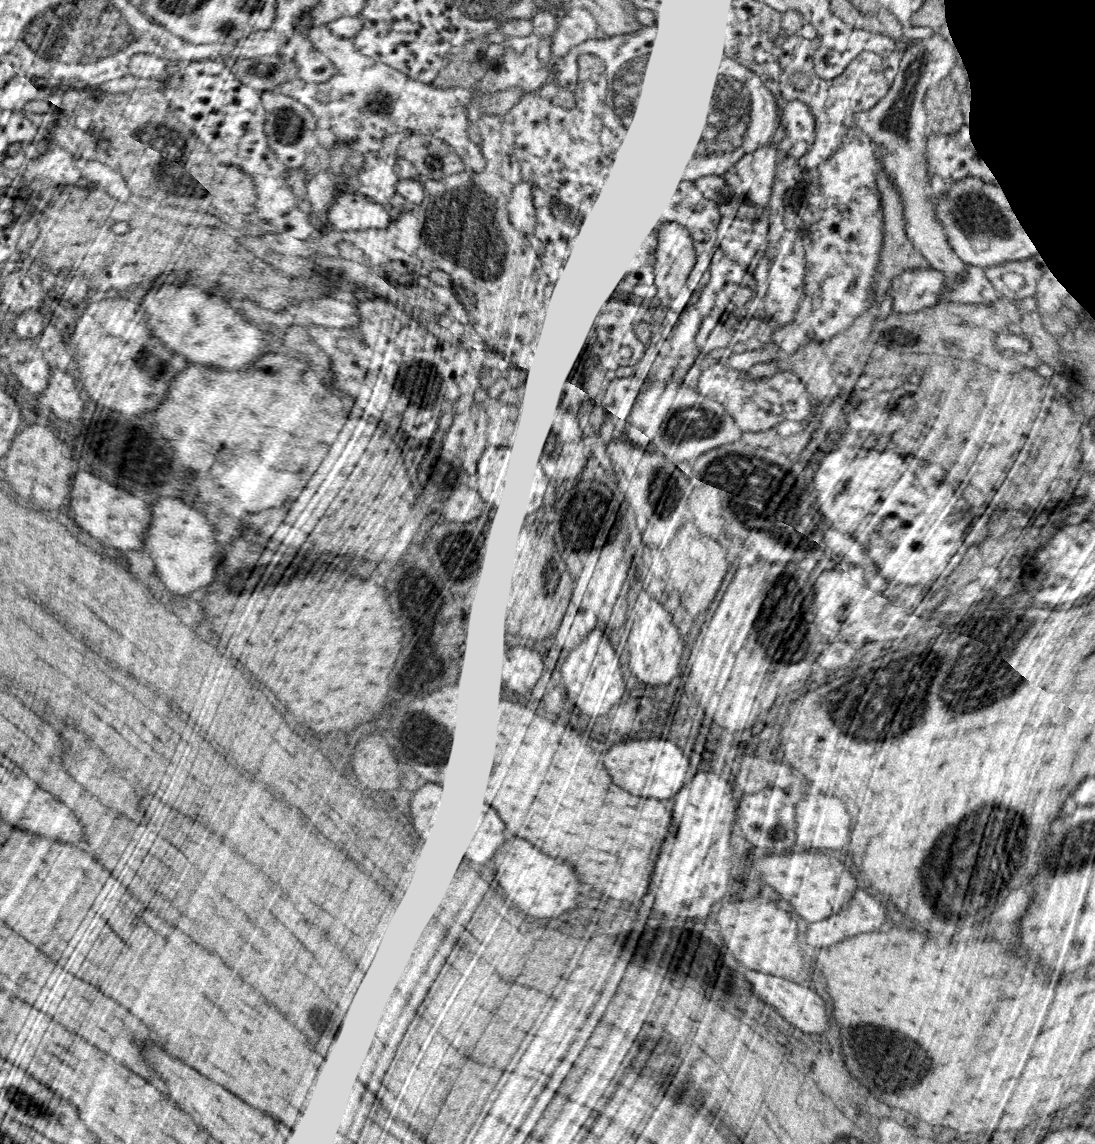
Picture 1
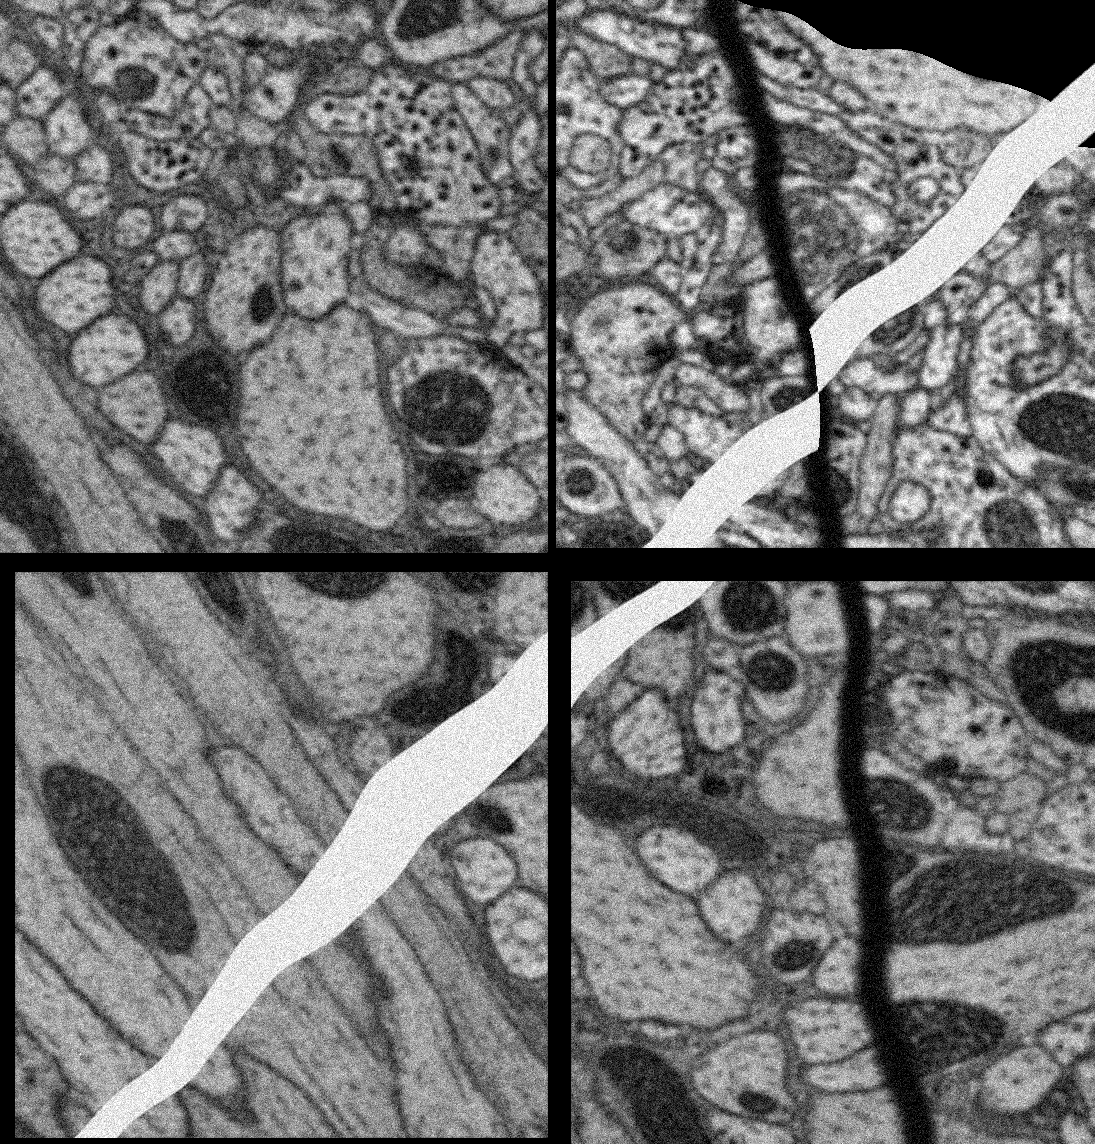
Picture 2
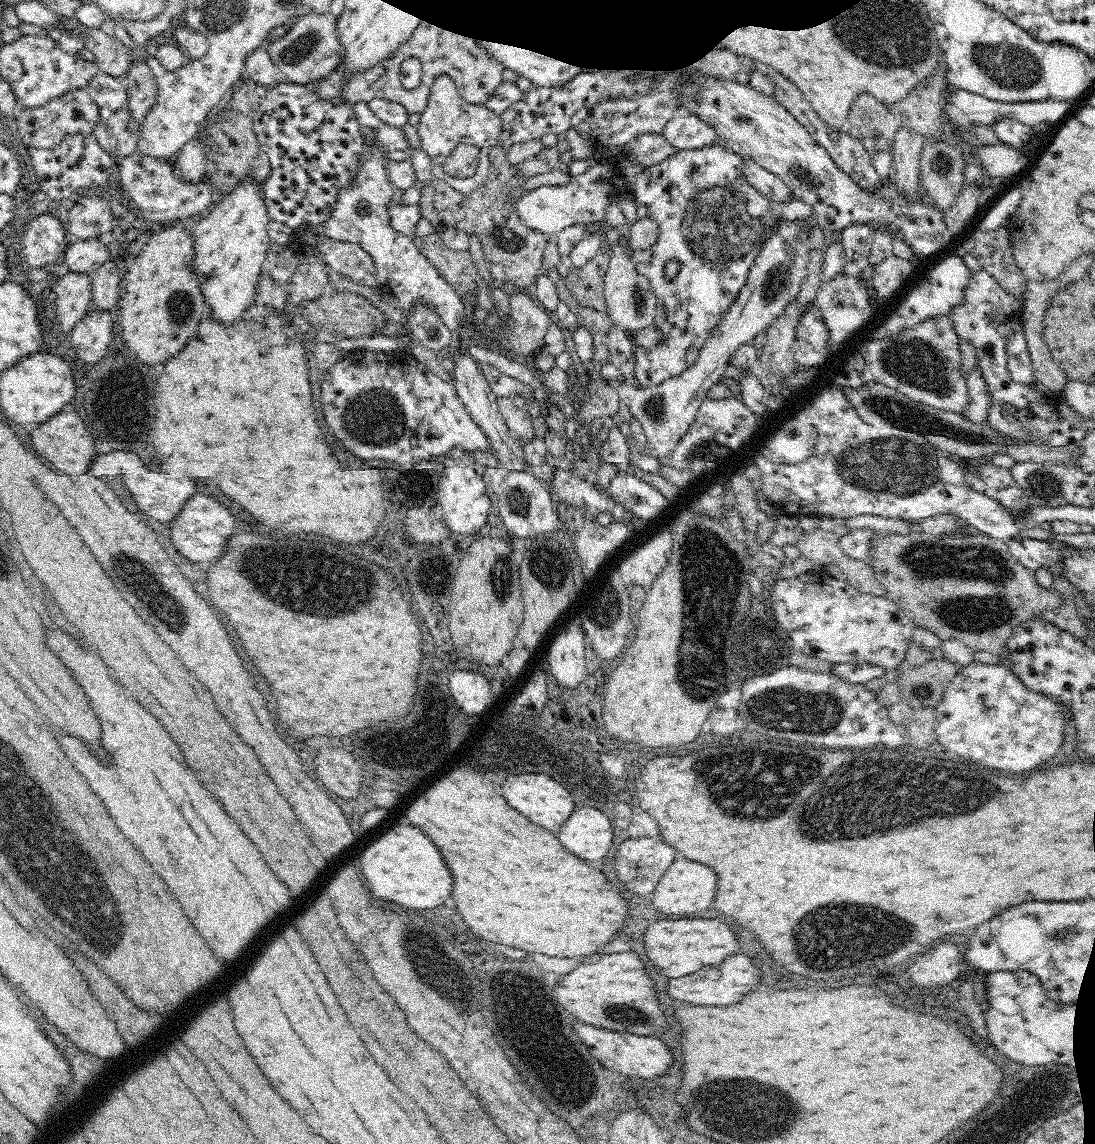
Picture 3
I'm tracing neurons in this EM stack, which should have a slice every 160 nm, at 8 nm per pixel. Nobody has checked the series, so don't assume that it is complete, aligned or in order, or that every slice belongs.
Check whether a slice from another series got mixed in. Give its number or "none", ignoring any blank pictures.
none

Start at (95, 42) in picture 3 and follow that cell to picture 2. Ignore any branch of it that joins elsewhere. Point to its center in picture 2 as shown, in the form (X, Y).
(226, 55)

